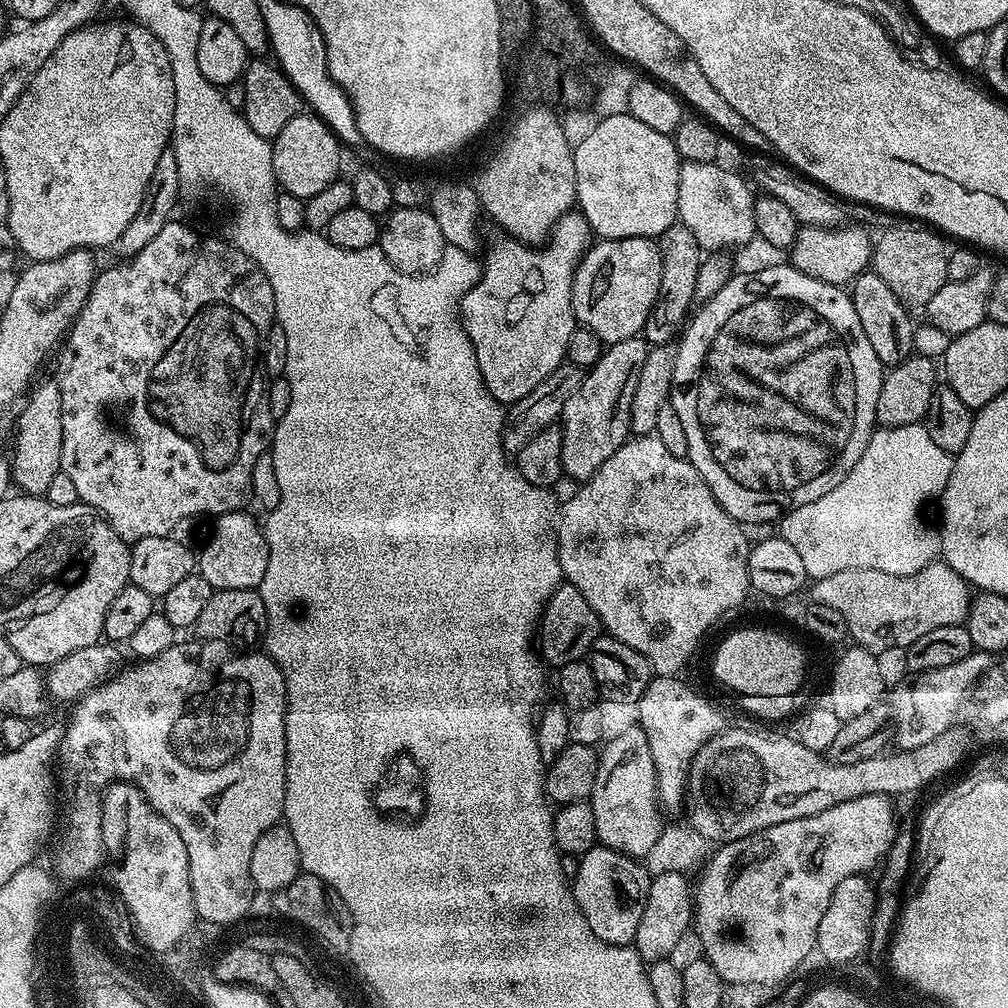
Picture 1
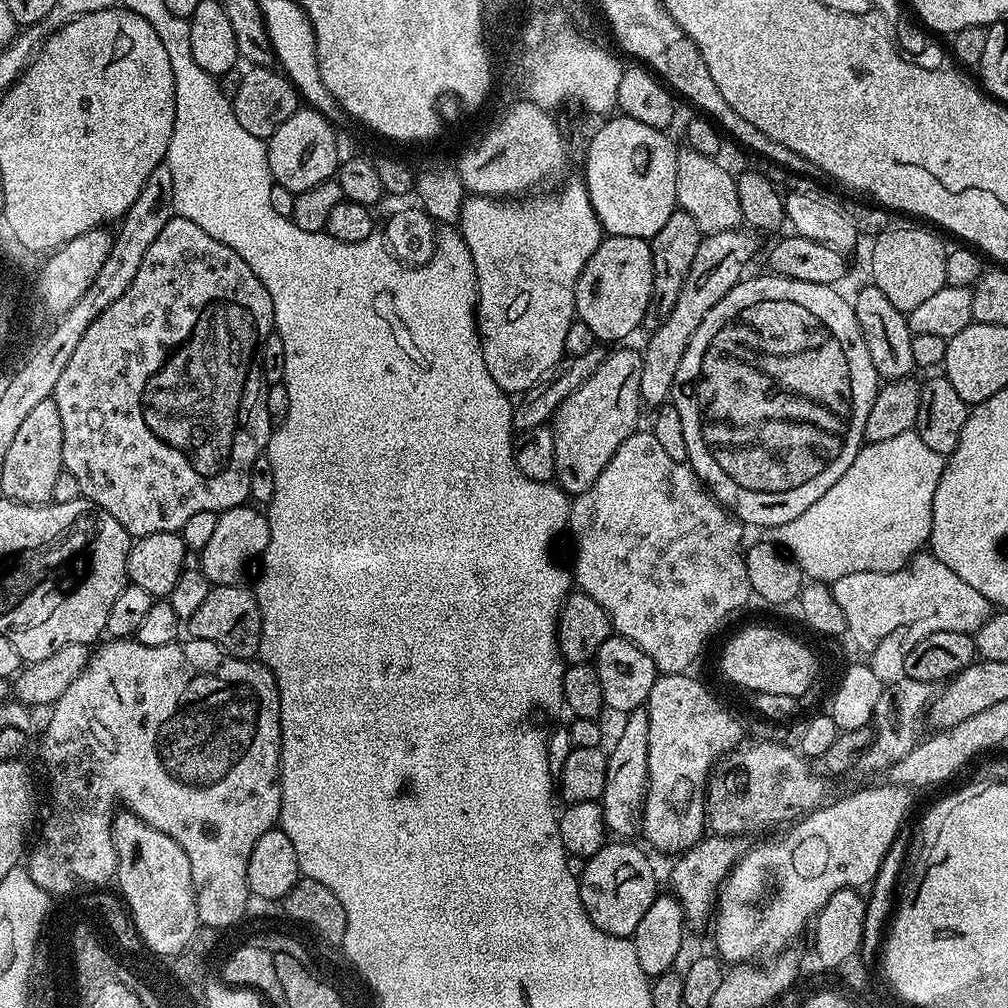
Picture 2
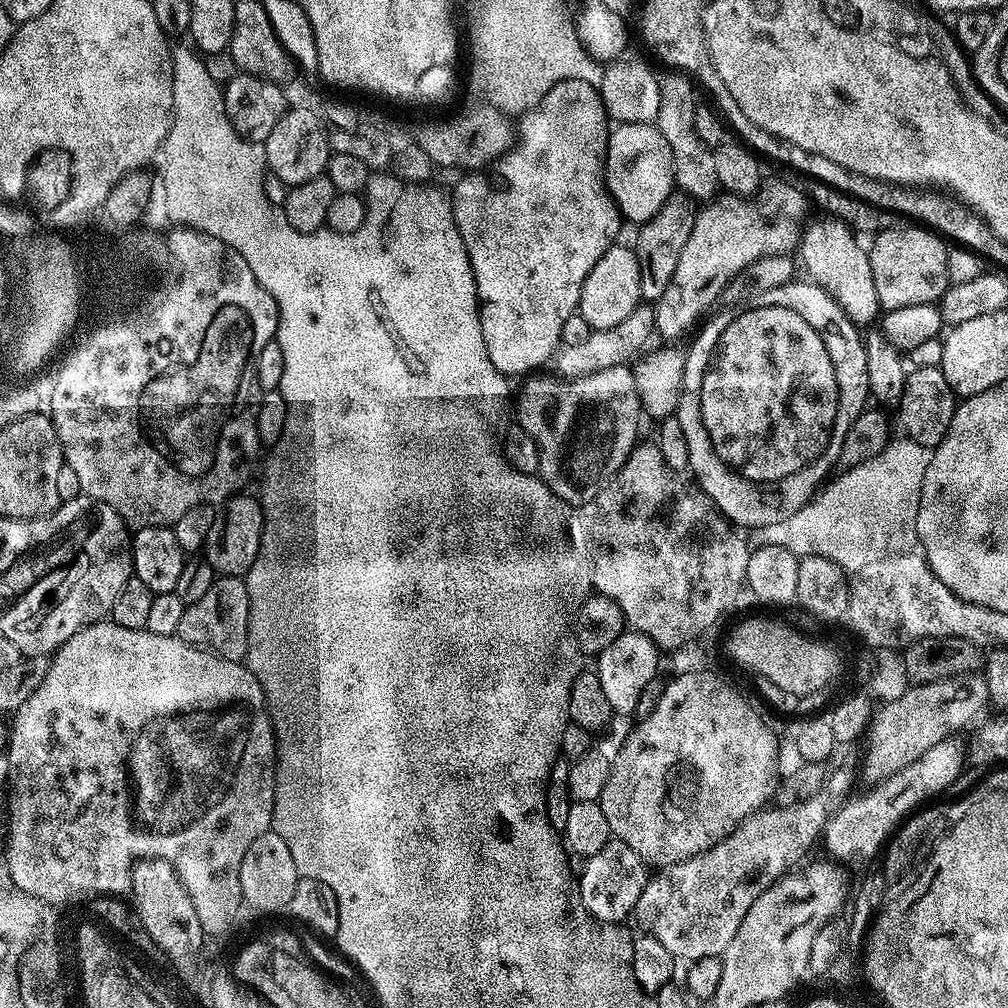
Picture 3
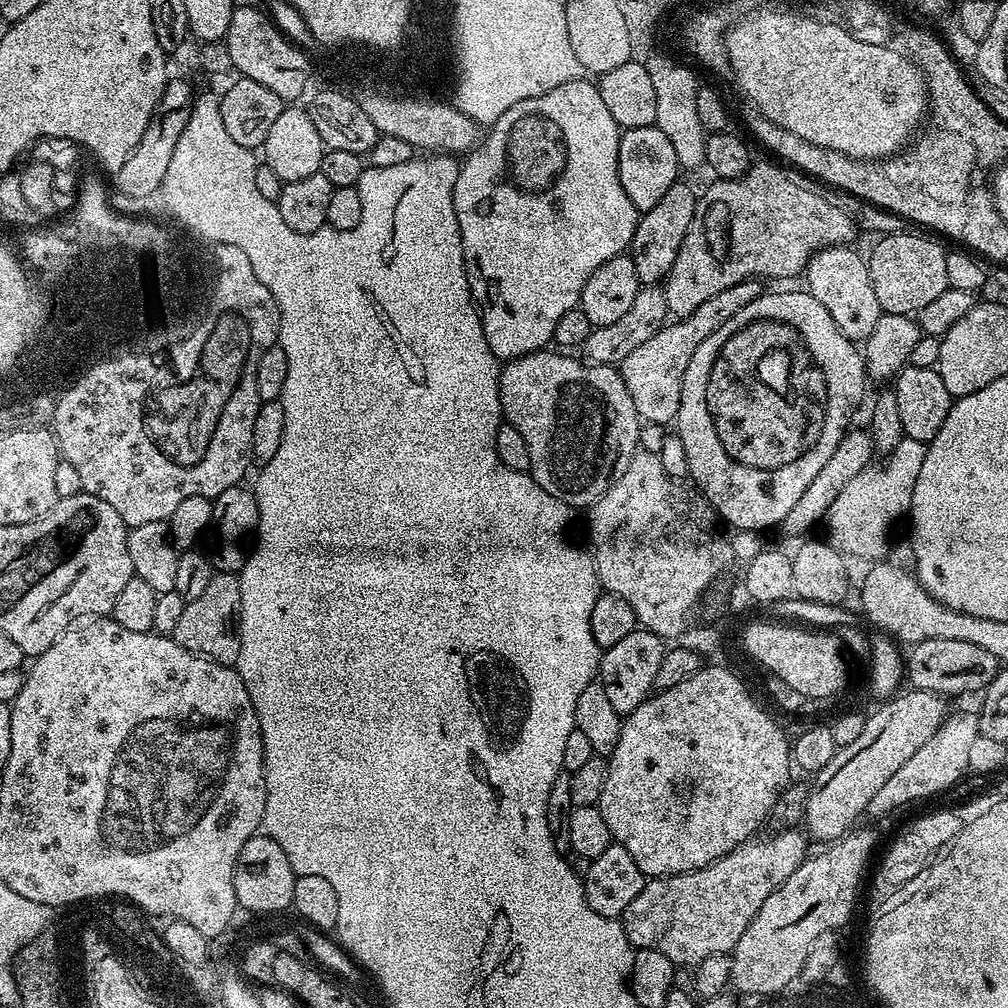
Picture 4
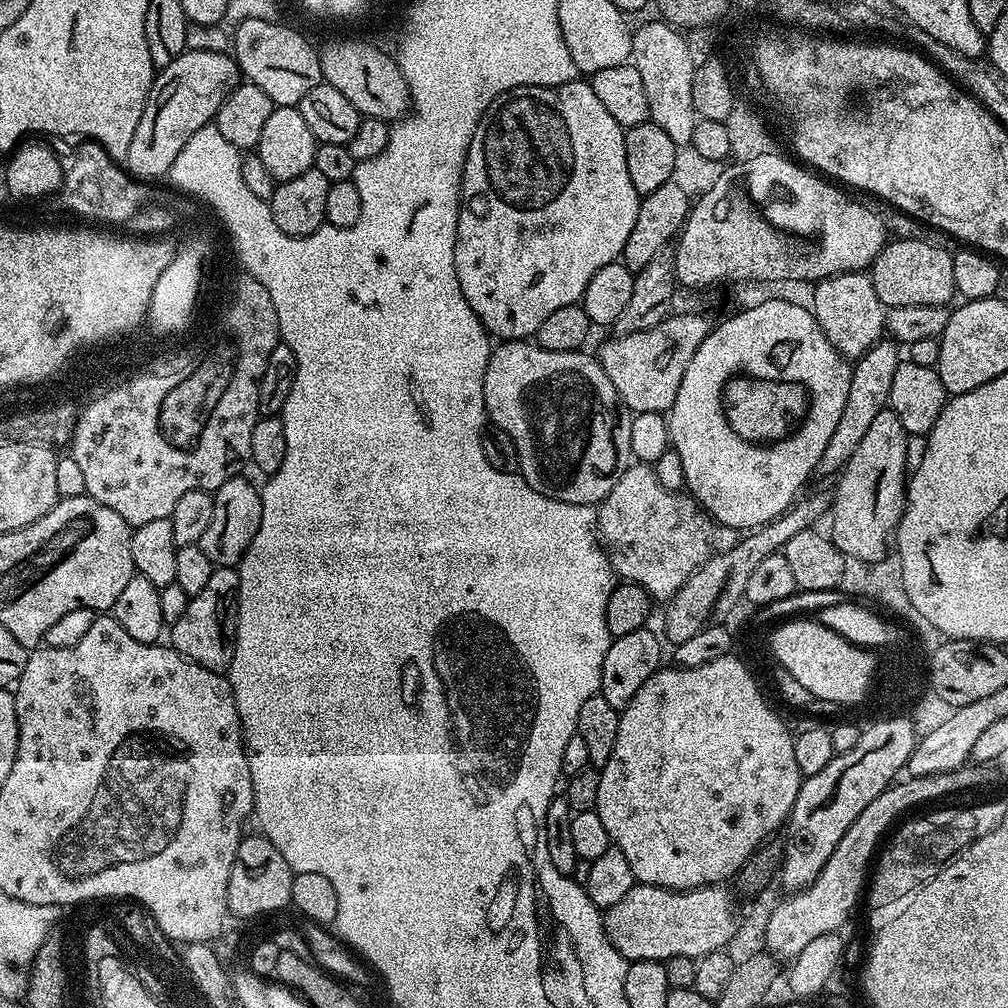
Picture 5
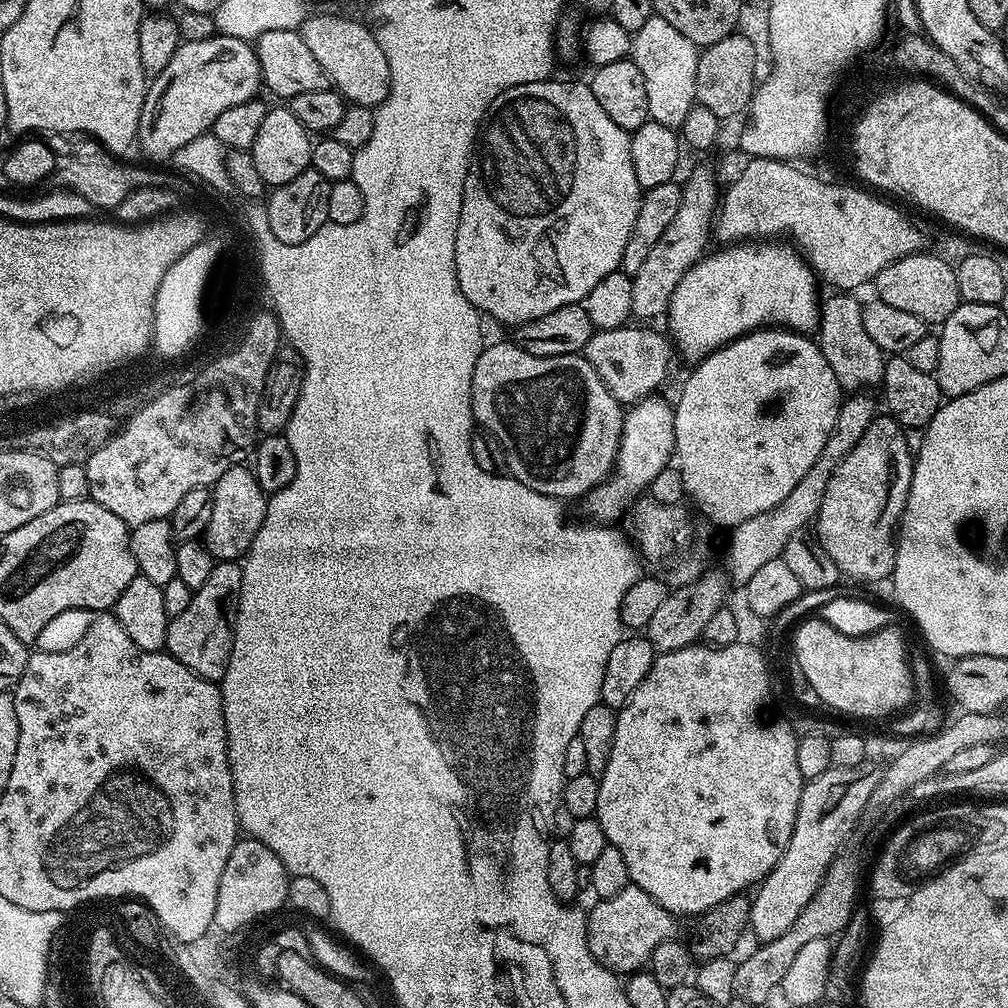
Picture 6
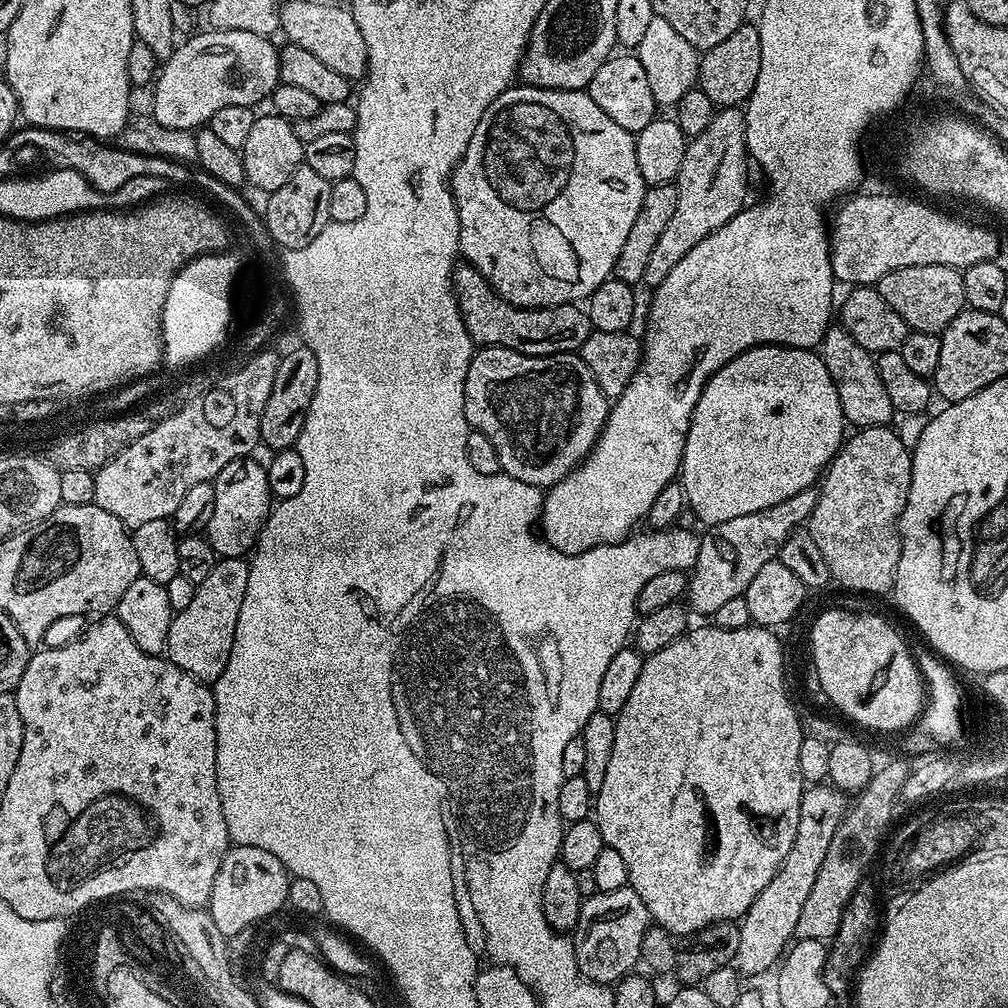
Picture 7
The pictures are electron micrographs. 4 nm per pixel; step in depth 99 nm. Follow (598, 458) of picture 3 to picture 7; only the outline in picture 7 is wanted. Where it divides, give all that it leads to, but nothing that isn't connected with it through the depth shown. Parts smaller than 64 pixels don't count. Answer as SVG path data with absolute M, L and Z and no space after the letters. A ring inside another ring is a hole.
M484 346L479 350L473 351L472 361L466 370L464 409L466 410L466 422L469 429L486 434L486 438L490 438L494 450L498 450L498 462L500 463L500 470L503 475L514 478L518 482L526 482L530 486L541 490L553 488L558 482L562 482L562 478L566 478L566 474L573 472L590 455L592 448L596 444L596 439L600 437L600 432L604 429L609 407L609 397L604 396L598 386L598 382L594 382L594 374L590 374L590 366L586 366L586 362L582 362L580 355L574 352L563 352L553 356L527 356L518 350Z

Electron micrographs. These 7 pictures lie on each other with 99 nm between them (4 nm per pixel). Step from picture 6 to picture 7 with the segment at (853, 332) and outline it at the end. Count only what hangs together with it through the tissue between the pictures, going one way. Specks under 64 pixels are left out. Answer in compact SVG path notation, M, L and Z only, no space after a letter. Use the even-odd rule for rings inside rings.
M832 326L824 335L824 341L818 345L818 354L824 360L826 370L830 370L830 378L838 390L842 414L853 429L883 428L893 423L894 409L890 402L890 394L886 394L882 378L878 378L876 356L873 353L858 346L858 342L850 338L843 326Z

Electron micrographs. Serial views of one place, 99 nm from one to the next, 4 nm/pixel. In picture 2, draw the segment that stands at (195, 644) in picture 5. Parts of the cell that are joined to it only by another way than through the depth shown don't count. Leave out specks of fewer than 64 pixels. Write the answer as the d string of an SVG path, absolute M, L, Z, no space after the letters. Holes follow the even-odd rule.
M222 584L209 587L202 606L186 621L186 632L193 640L214 642L225 652L243 660L253 659L260 650L262 618L255 591L240 584Z

